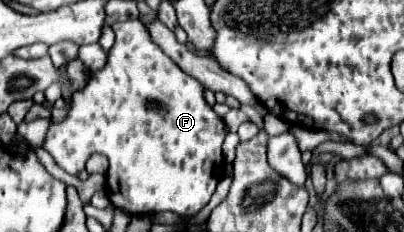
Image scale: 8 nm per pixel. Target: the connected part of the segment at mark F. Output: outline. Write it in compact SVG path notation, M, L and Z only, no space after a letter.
M140 20L116 22L112 28L116 32L116 42L108 52L106 66L92 72L84 90L72 96L66 116L60 122L50 122L42 148L72 176L84 170L92 154L104 154L110 162L106 176L110 202L128 214L142 216L164 210L178 216L194 216L210 202L220 182L218 164L222 162L222 142L226 138L224 122L206 104L204 86L190 74L184 74L180 66L154 46Z

